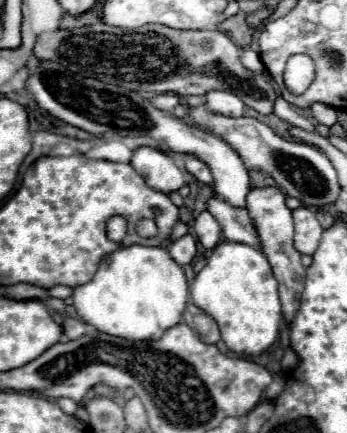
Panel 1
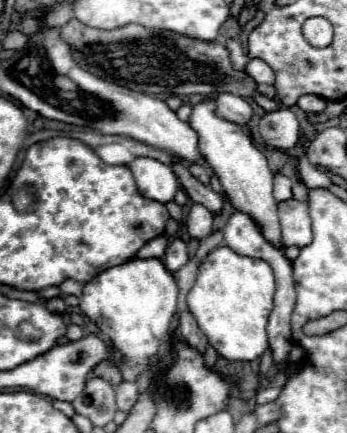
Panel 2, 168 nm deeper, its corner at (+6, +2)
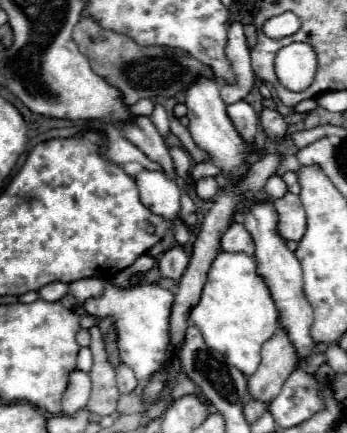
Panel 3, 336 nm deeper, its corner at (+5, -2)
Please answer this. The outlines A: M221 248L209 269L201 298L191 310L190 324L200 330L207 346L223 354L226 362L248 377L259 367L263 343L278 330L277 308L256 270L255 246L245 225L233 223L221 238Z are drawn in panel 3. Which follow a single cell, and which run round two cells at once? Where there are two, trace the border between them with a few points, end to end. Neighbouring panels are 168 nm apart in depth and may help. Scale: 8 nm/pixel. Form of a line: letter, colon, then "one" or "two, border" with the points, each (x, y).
A: two, border (222, 251), (241, 252), (253, 257)

